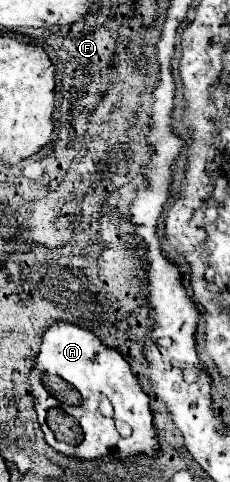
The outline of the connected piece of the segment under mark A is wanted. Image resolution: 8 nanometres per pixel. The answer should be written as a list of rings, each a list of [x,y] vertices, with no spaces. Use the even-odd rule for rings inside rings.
[[[53,322],[51,328],[43,332],[37,364],[31,372],[31,384],[37,396],[35,410],[45,442],[59,454],[79,460],[97,460],[107,454],[121,454],[129,458],[141,454],[147,458],[157,458],[161,454],[159,438],[153,426],[153,412],[149,408],[149,396],[139,386],[127,360],[119,352],[103,346],[101,340],[89,330],[75,324]],[[43,376],[53,376],[73,386],[83,396],[83,402],[79,406],[63,404],[49,392],[49,388],[45,388]],[[101,396],[105,396],[113,406],[111,418],[105,418],[99,412]]]

